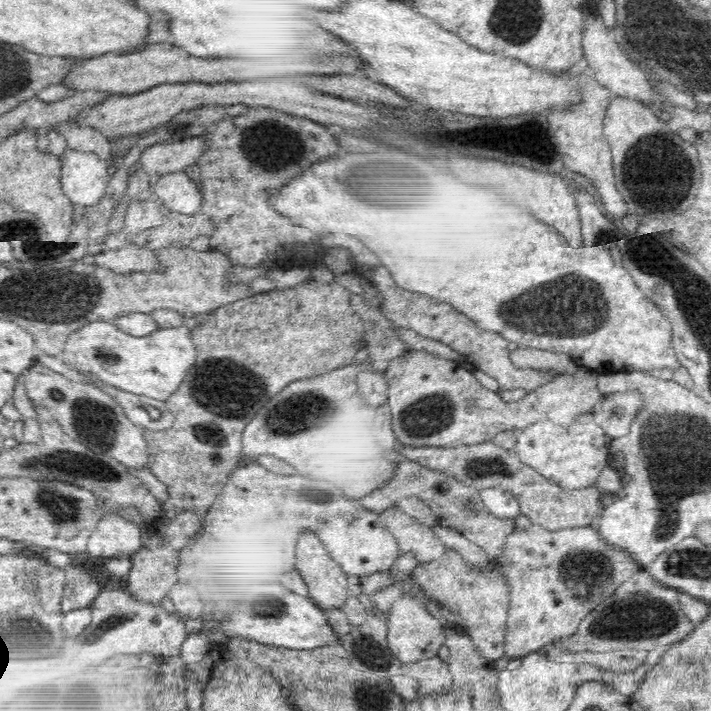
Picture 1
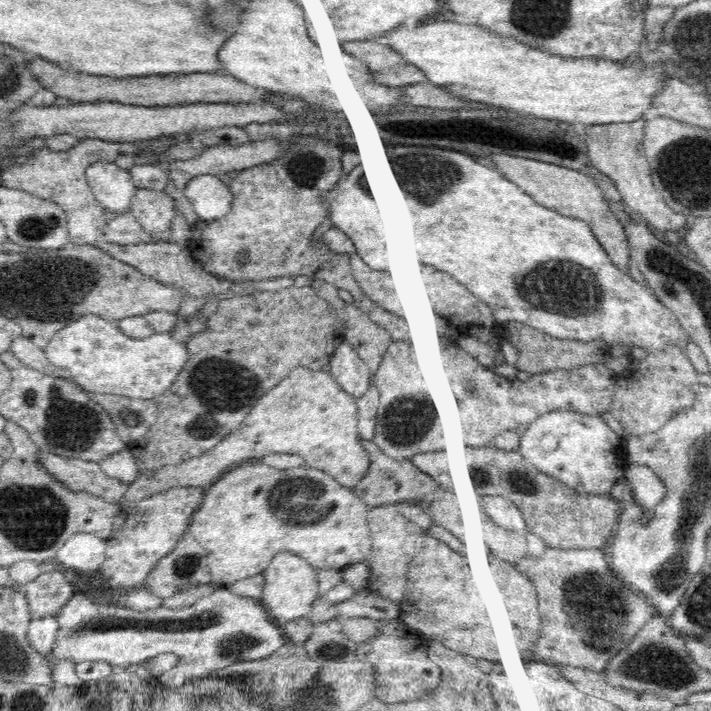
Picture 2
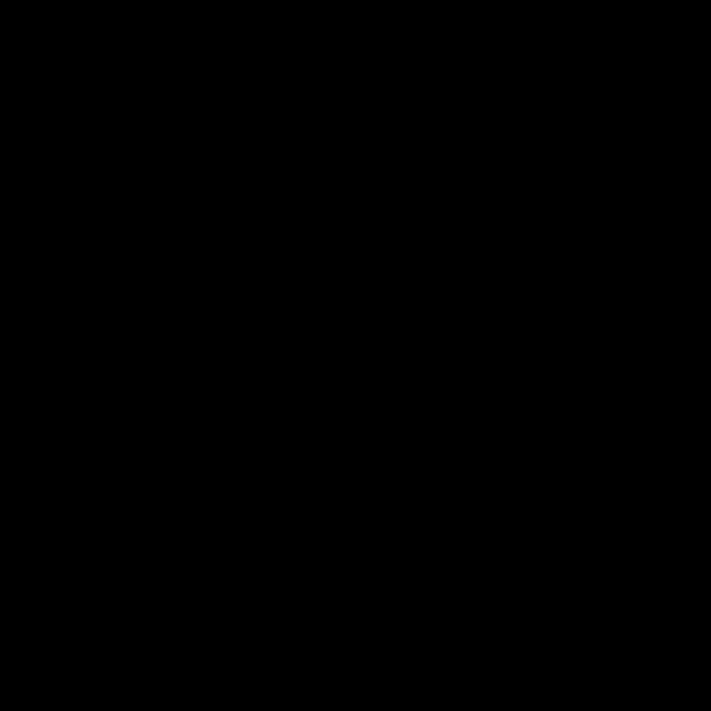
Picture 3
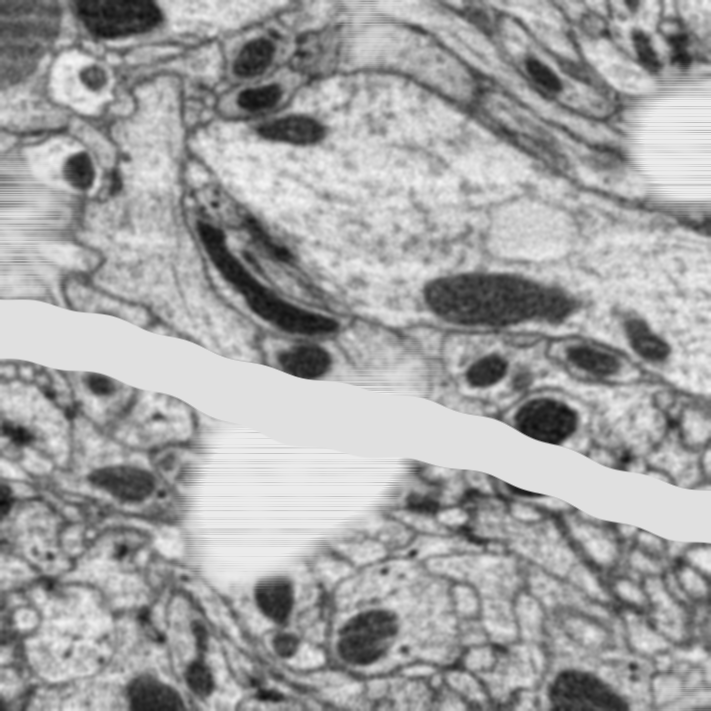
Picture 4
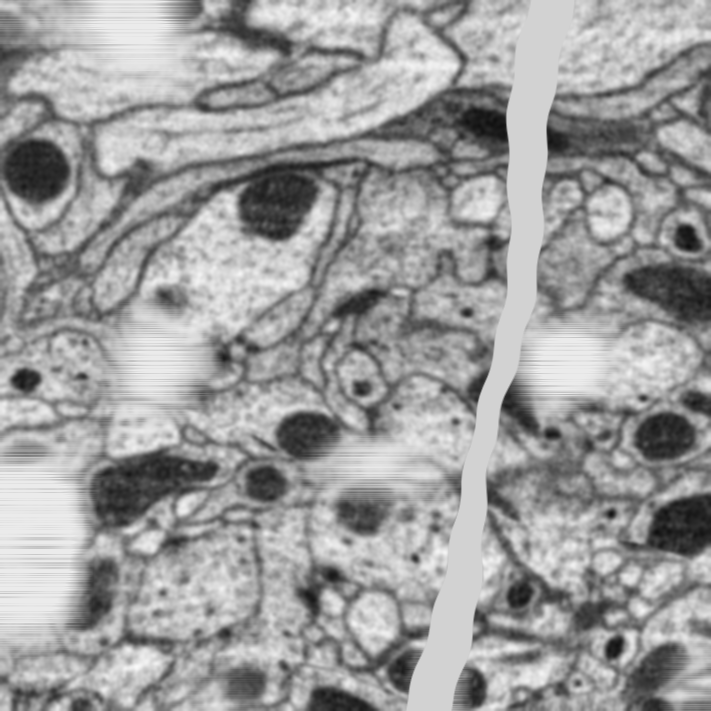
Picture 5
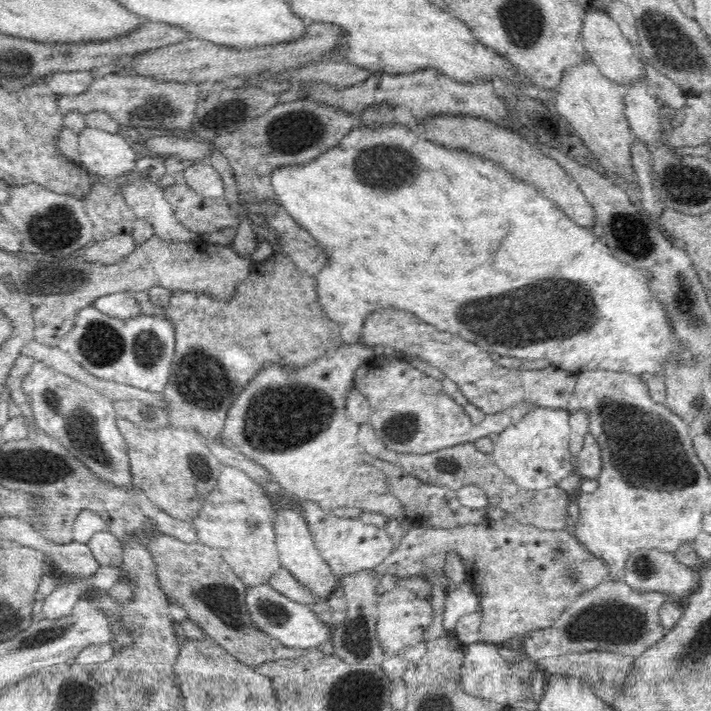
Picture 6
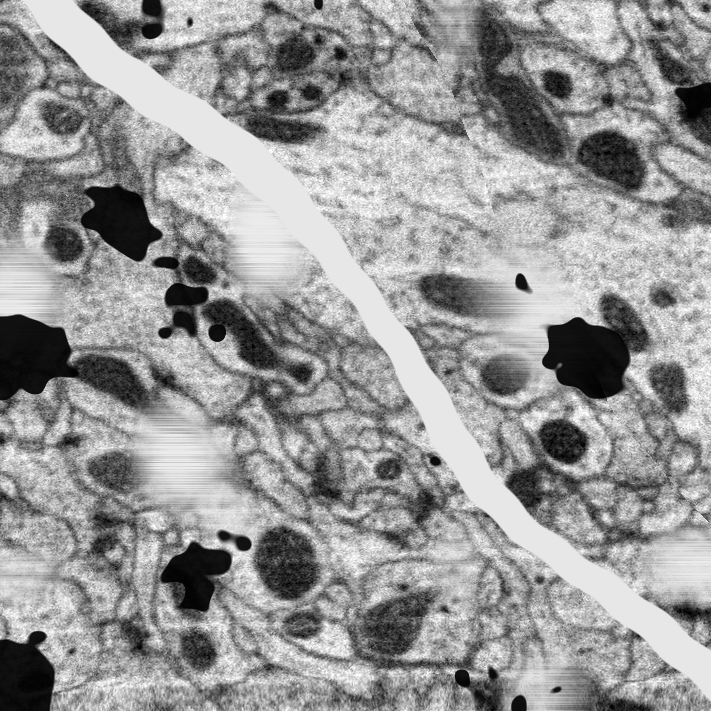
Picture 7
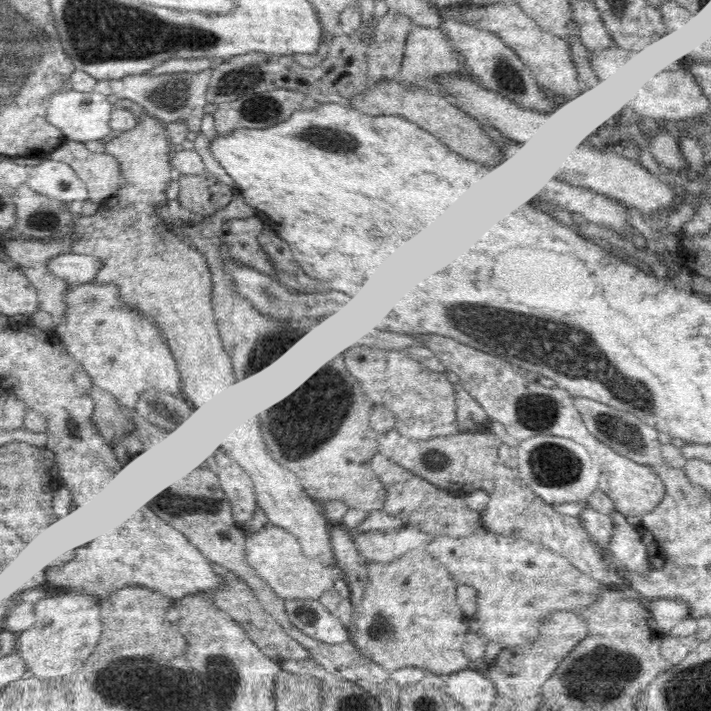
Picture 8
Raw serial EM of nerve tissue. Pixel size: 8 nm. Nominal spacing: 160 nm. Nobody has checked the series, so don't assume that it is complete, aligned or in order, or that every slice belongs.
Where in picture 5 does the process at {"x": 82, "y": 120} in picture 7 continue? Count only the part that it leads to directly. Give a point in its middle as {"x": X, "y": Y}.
{"x": 609, "y": 212}

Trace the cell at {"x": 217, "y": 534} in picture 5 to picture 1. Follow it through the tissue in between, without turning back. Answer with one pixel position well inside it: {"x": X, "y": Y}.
{"x": 484, "y": 600}

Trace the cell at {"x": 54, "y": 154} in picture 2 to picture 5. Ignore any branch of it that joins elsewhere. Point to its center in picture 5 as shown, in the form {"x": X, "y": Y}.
{"x": 652, "y": 196}

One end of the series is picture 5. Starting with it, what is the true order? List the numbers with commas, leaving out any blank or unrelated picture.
5, 2, 1, 6, 8, 4, 7

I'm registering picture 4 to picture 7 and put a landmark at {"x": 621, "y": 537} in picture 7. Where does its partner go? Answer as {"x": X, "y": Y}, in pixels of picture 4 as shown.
{"x": 601, "y": 573}

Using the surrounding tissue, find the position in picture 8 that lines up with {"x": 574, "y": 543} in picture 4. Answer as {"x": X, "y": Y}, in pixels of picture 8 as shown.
{"x": 588, "y": 534}

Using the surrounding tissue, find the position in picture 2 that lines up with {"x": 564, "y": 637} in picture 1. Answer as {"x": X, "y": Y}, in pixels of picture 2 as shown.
{"x": 573, "y": 663}

